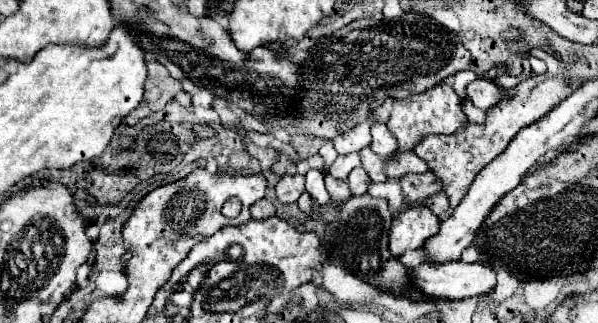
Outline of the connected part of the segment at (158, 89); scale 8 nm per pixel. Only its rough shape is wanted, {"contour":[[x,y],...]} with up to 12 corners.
{"contour":[[148,60],[148,82],[138,108],[124,118],[140,118],[164,108],[182,84],[166,66]]}

